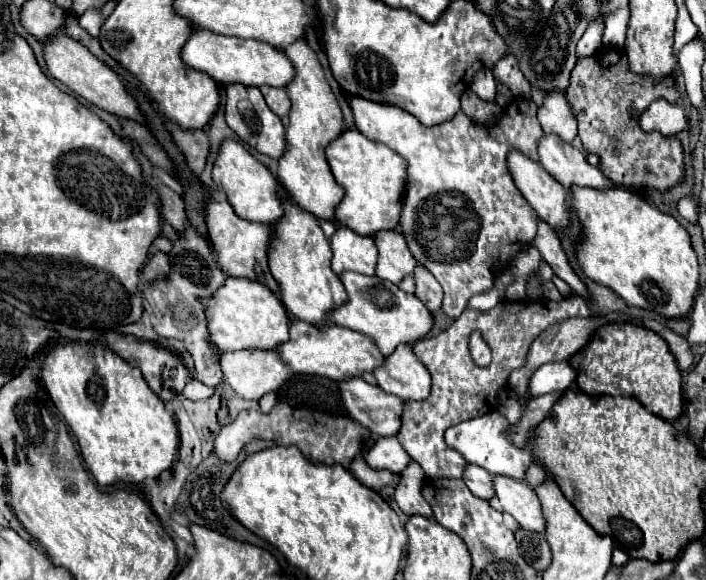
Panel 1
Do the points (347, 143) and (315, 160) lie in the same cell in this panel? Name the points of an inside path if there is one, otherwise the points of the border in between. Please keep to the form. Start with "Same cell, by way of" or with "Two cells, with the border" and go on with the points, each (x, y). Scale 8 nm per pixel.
Two cells, with the border (336, 211), (339, 203), (342, 203), (344, 199), (345, 188), (340, 183), (337, 183), (331, 171), (326, 150), (329, 143), (338, 139), (346, 128)

